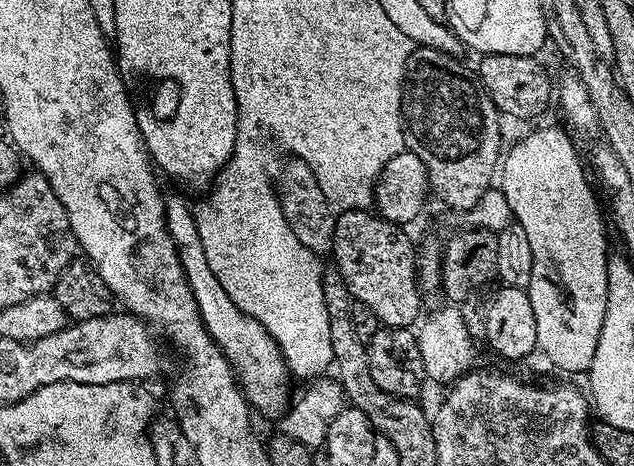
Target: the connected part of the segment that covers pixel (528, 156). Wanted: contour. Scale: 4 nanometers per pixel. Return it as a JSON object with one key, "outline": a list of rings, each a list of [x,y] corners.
{"outline":[[[535,129],[528,137],[521,138],[508,153],[506,150],[501,161],[501,181],[503,177],[501,188],[507,200],[507,205],[511,208],[511,217],[525,231],[525,239],[529,239],[529,251],[533,251],[533,271],[526,291],[529,295],[529,303],[533,303],[533,315],[537,318],[538,352],[540,354],[543,352],[563,373],[586,374],[593,363],[593,355],[597,355],[597,339],[601,339],[601,327],[605,323],[607,274],[609,272],[609,266],[607,266],[607,229],[603,226],[603,213],[599,210],[599,201],[595,198],[590,183],[587,182],[588,170],[585,165],[585,170],[583,170],[583,165],[579,162],[579,153],[575,150],[574,143],[567,135],[568,130],[563,129]]]}

